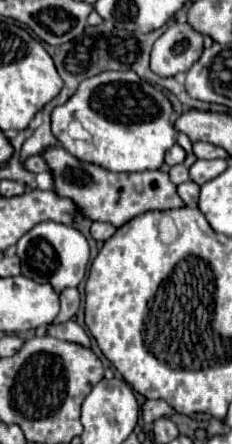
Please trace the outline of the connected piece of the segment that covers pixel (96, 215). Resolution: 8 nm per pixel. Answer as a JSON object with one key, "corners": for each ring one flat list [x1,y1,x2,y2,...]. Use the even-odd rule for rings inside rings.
{"corners":[[59,144,47,146,41,152,41,156,47,162,49,172,53,174,57,196,73,200,77,210,89,220,107,222,119,228,131,218,135,218,137,214,143,214,147,210,169,210,169,208,183,206,183,200,175,190,175,184,169,180,169,174,163,170,147,170,147,172,133,172,133,174,109,172,97,164,77,160]]}

